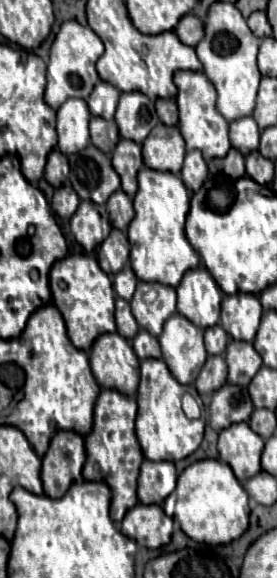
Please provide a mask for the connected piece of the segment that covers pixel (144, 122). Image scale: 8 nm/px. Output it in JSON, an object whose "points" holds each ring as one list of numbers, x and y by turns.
{"points":[[140,91,120,93,120,101,116,107,116,125,124,139,132,139,142,145,148,137,150,129,158,123,158,115,154,111,154,101,148,99]]}

